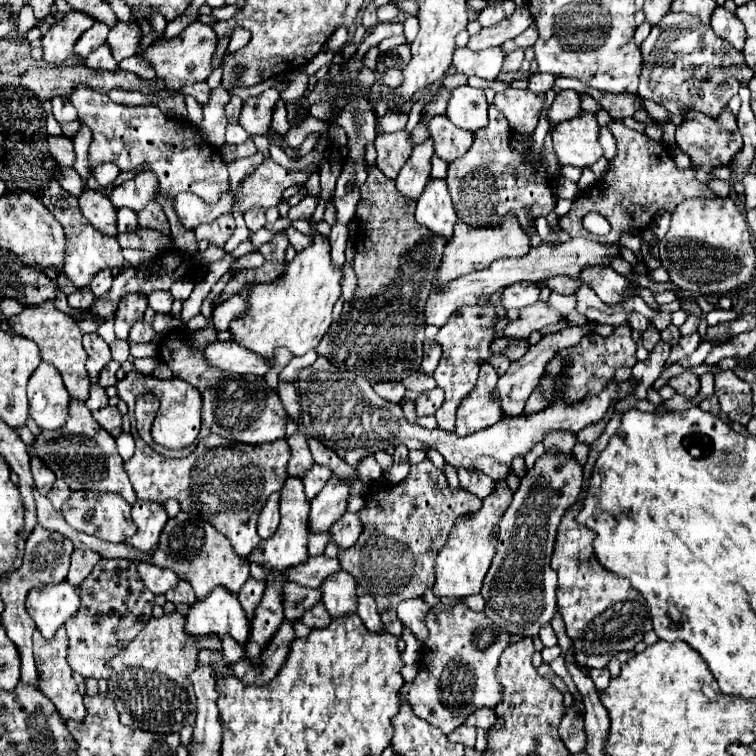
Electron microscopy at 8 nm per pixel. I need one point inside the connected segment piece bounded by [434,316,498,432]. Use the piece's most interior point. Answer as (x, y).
(462, 347)

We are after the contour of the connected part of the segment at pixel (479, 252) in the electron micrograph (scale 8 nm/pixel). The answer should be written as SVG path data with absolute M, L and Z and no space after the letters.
M508 214L502 220L502 224L496 228L472 228L464 222L458 222L454 238L444 248L436 286L446 286L450 280L454 280L458 276L470 274L474 270L484 270L498 258L520 258L520 256L528 254L528 250L530 250L530 238L524 234L524 230L520 228L518 220L512 214Z

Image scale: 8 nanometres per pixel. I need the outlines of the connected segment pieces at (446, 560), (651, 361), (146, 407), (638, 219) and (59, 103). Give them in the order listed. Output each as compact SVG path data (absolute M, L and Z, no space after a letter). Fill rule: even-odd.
M496 484L496 492L488 496L488 500L482 500L484 506L476 516L468 516L464 520L456 522L456 528L452 528L452 536L448 538L446 548L438 554L436 560L436 584L432 588L434 596L446 598L446 596L472 596L478 594L484 582L484 576L490 568L490 562L496 554L496 536L498 536L498 522L512 502L512 492L504 484Z
M660 342L656 344L656 348L650 352L650 358L644 360L644 362L638 362L634 368L632 368L632 380L636 380L636 388L634 388L634 396L639 399L646 399L647 390L655 382L656 378L660 376L662 372L662 366L664 362L668 360L668 354L670 354L670 346Z
M146 392L146 394L140 396L140 400L144 400L144 402L136 402L136 410L134 410L138 434L140 434L140 438L142 438L150 448L158 450L158 446L152 444L152 436L150 436L150 428L152 428L154 416L156 416L156 412L158 412L156 396L152 396L150 392Z
M620 120L612 122L608 128L614 134L616 146L618 146L618 152L616 152L614 160L610 162L608 174L596 186L584 190L574 200L572 210L558 220L562 230L572 232L572 238L582 236L582 238L590 238L590 240L600 240L604 244L612 244L612 242L618 242L618 238L624 232L630 232L630 230L640 232L640 230L648 228L650 224L654 224L662 214L674 212L676 204L680 204L686 198L710 198L710 196L718 198L706 184L700 184L696 180L692 168L686 168L686 170L676 168L668 150L662 144L648 138L644 132L628 130ZM588 212L602 214L612 226L610 234L594 236L594 234L586 232L582 228L582 218Z
M54 96L50 102L52 102L52 114L54 114L54 118L56 118L60 124L62 124L62 122L76 120L76 110L74 110L74 106L66 106L62 96Z

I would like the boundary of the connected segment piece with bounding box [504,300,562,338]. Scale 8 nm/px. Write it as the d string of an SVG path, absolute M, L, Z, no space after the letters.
M538 300L536 304L524 308L516 322L510 322L504 328L504 338L526 338L534 330L540 330L548 324L556 324L558 320L562 320L562 316L556 310L548 308L546 302Z

